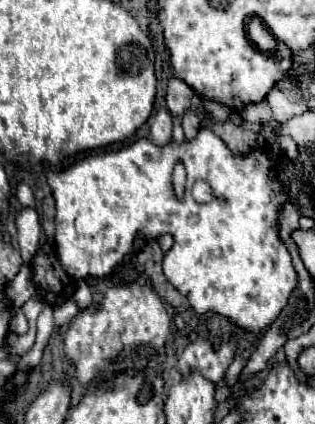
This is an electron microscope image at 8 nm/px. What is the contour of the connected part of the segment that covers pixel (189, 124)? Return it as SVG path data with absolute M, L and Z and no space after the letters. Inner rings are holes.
M188 111L184 117L182 117L182 129L184 129L184 137L186 141L192 141L198 133L198 127L200 127L200 119L196 113Z

